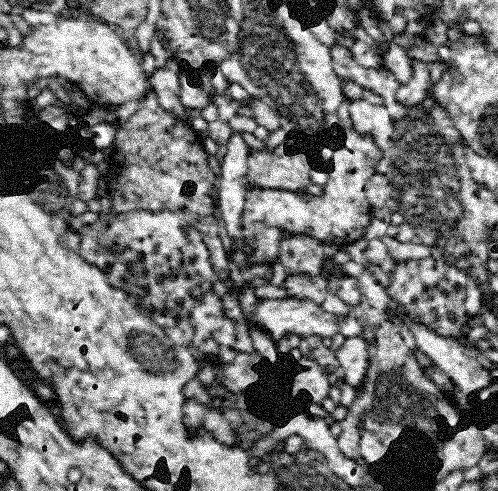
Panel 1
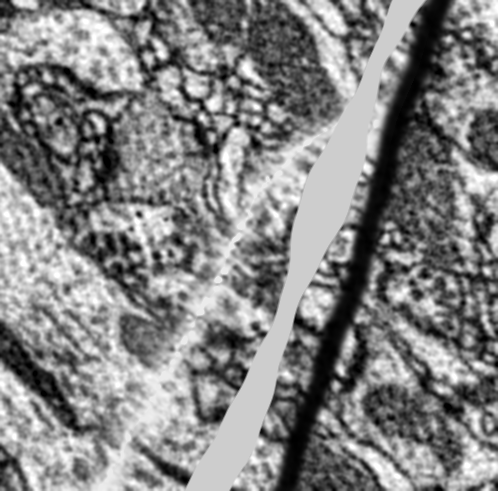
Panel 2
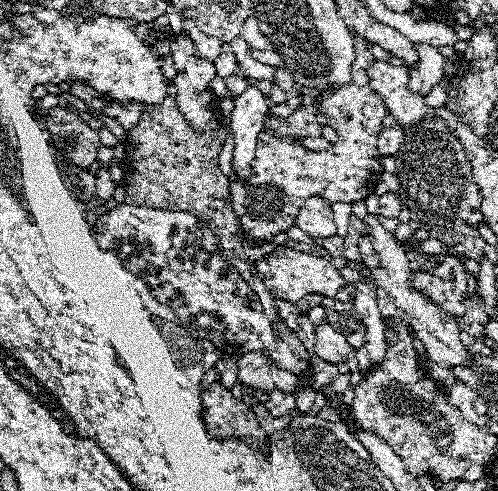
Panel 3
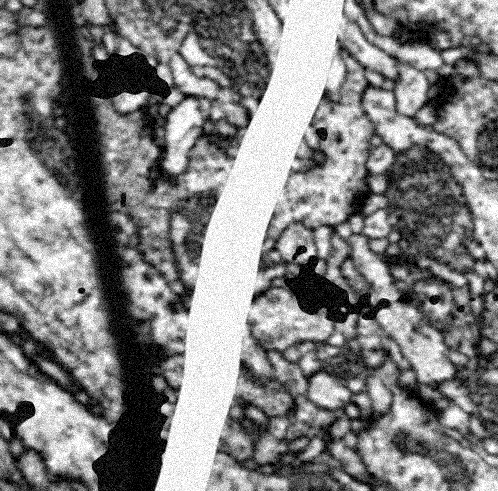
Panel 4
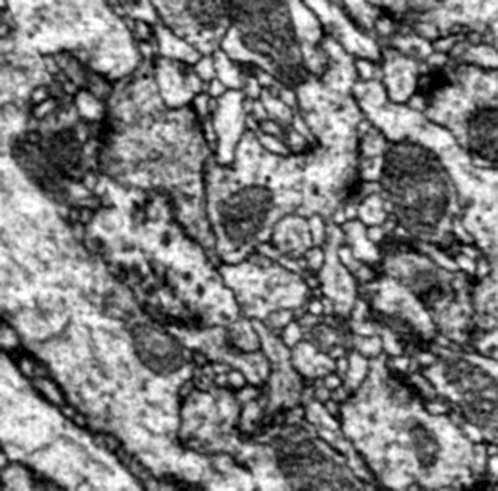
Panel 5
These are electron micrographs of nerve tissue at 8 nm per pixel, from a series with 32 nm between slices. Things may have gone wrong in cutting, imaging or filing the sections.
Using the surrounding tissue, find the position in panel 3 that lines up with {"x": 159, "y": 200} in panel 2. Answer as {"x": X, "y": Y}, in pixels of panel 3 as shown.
{"x": 179, "y": 206}

